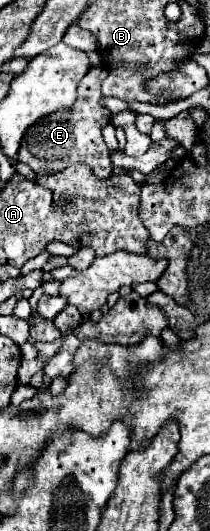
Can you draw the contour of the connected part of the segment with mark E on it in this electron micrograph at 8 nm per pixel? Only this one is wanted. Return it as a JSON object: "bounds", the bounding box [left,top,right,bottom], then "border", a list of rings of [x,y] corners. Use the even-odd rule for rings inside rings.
{"bounds":[18,65,112,177],"border":[[[104,65],[90,69],[82,83],[76,89],[76,103],[66,109],[66,111],[58,111],[54,115],[48,115],[40,121],[36,121],[22,139],[20,151],[18,151],[18,161],[30,165],[32,169],[36,169],[38,173],[58,173],[60,169],[66,169],[68,165],[76,165],[76,163],[84,163],[88,165],[92,171],[96,171],[98,177],[110,177],[112,175],[112,163],[110,163],[110,155],[108,155],[108,147],[102,139],[102,127],[108,123],[110,111],[106,107],[98,105],[100,99],[100,83],[102,79],[108,75],[108,71],[104,69]]]}

